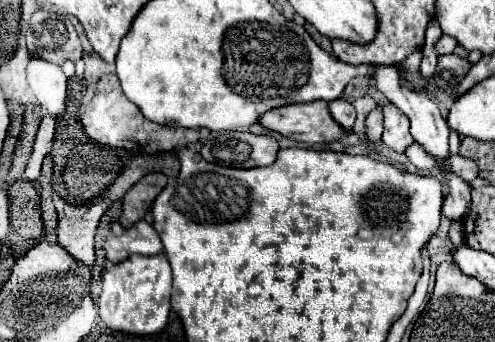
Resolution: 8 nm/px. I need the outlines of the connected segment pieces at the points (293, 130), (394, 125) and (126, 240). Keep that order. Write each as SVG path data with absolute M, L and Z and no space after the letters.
M311 101L309 105L283 105L281 109L271 109L269 113L263 113L257 123L267 127L269 131L281 133L283 137L289 137L299 143L309 143L309 145L339 141L347 133L343 127L339 127L333 121L333 117L327 109L327 101Z
M389 103L383 107L383 115L385 115L383 143L393 151L403 153L413 143L413 137L409 133L409 119L395 105Z
M141 219L133 227L125 229L125 233L119 237L107 235L103 249L107 253L109 263L119 263L133 253L157 255L163 251L163 243L161 243L155 227L149 221Z

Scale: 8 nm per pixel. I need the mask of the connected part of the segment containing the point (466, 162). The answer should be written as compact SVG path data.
M451 155L449 157L449 165L453 171L457 171L467 183L473 183L477 177L479 177L479 169L477 169L477 163L463 157L463 155Z

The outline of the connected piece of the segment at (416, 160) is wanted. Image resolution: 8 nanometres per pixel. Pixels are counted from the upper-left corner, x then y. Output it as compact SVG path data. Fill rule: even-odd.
M413 143L407 151L405 151L405 155L409 157L409 161L417 167L417 169L423 169L423 171L431 171L431 173L439 173L437 171L437 165L435 165L435 161L431 161L431 157L425 153L425 149L421 147L421 145L417 145L417 143Z

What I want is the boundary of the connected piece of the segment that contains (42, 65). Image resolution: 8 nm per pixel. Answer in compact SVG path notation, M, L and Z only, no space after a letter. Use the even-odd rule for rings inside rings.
M31 57L27 65L27 81L45 113L53 117L63 113L67 103L67 77L61 67Z

